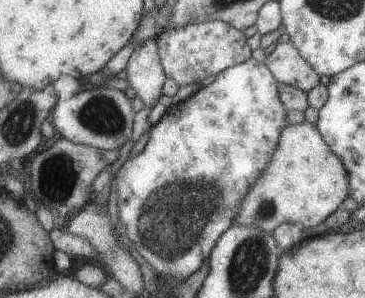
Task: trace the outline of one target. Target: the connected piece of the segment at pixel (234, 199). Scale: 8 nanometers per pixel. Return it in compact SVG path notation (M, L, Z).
M249 57L241 64L227 67L225 70L218 72L206 81L204 87L185 98L185 100L167 107L155 125L151 126L143 150L137 149L119 166L114 174L118 219L123 224L127 240L133 244L133 248L137 250L139 256L155 270L158 279L161 276L169 276L169 278L175 278L175 280L183 280L183 278L193 274L195 270L199 270L199 266L203 264L205 258L208 258L217 238L232 225L233 216L239 210L239 202L245 198L247 190L259 180L261 172L269 164L269 158L271 158L271 154L277 146L277 140L279 140L279 132L287 125L285 112L286 110L279 100L277 80L273 78L273 75L263 63Z

